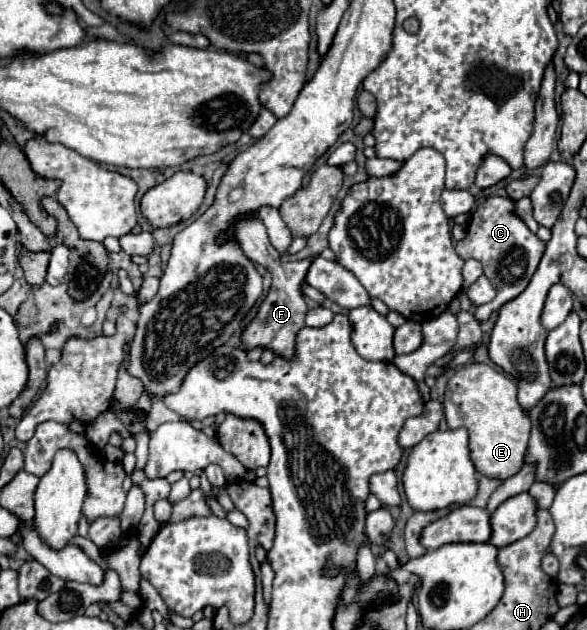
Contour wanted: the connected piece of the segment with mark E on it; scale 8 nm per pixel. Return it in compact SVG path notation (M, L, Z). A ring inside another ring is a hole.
M472 362L458 366L448 380L442 402L446 422L450 428L462 426L468 430L470 458L476 470L484 476L504 480L506 476L514 476L524 464L530 438L530 418L520 408L516 394L516 382L488 364Z

